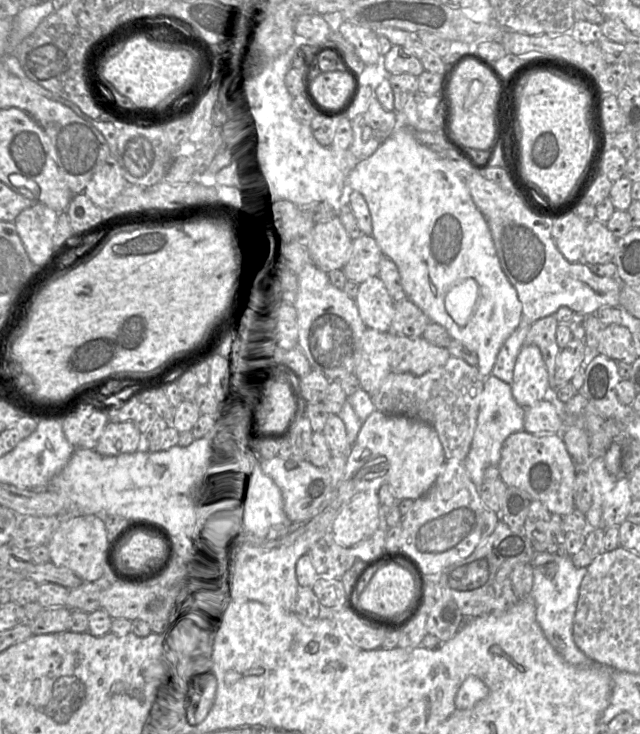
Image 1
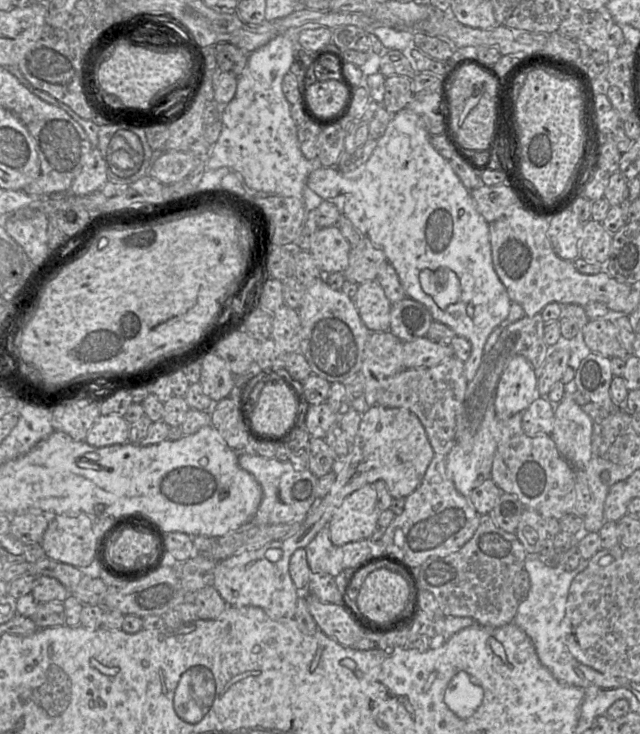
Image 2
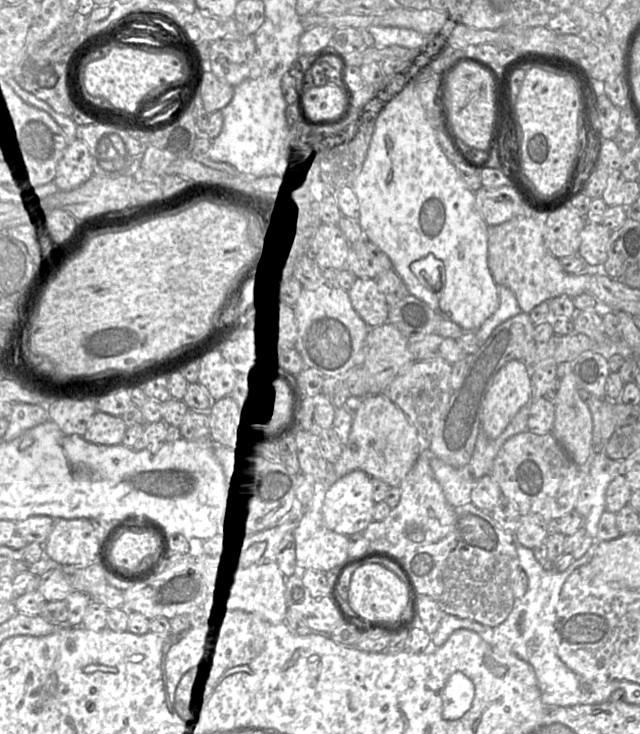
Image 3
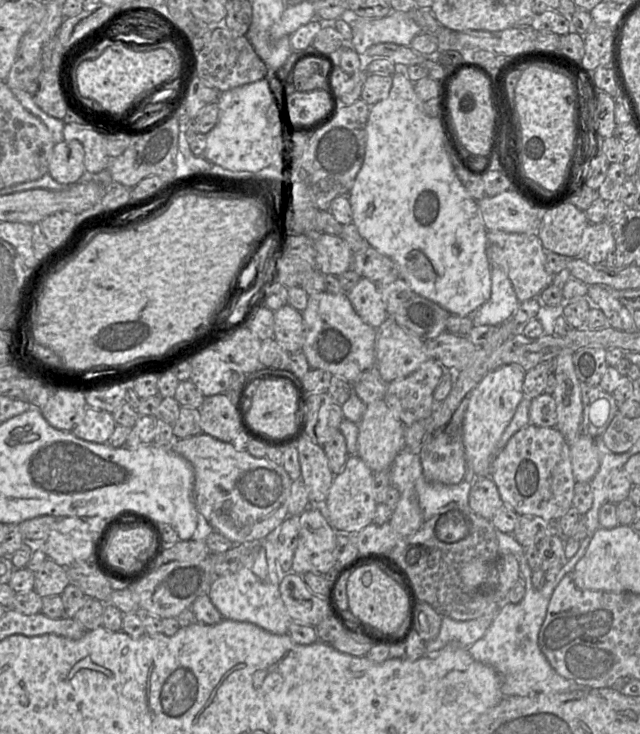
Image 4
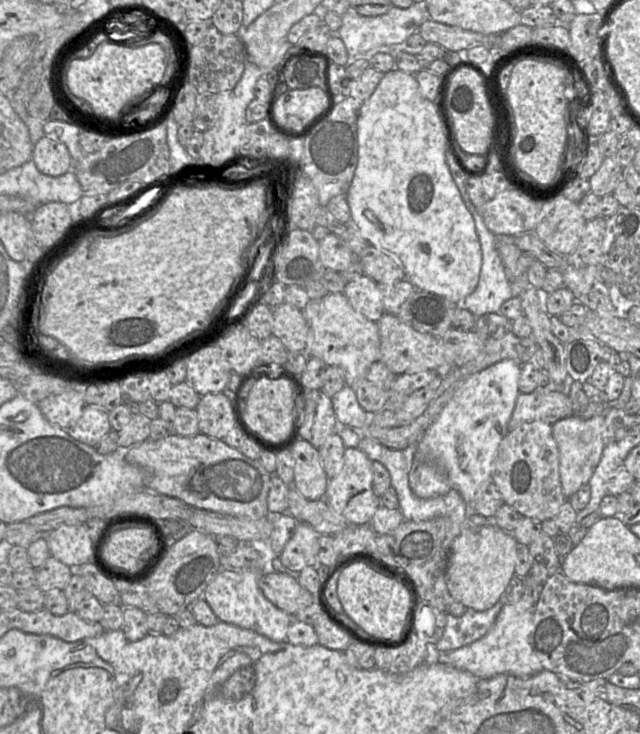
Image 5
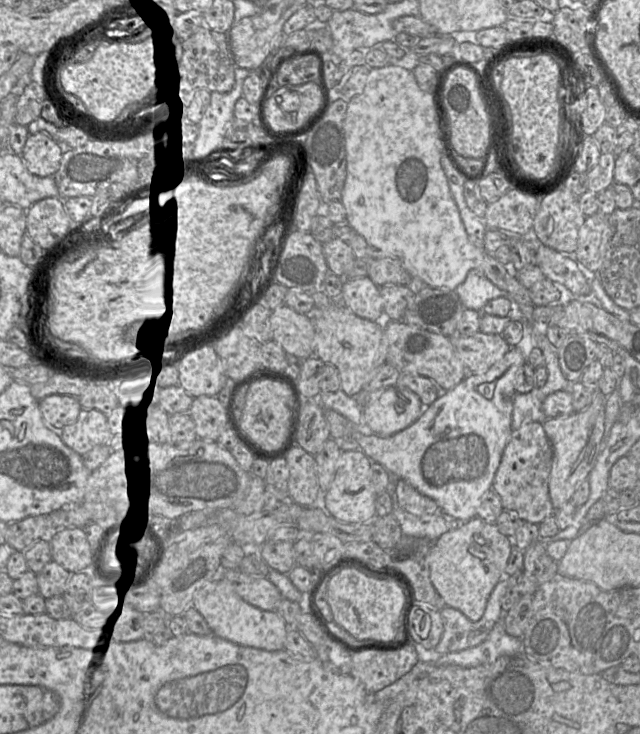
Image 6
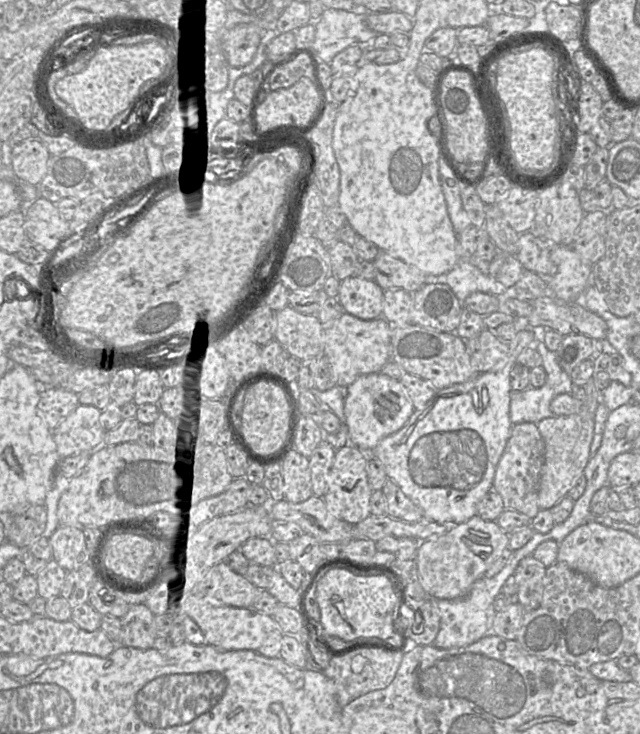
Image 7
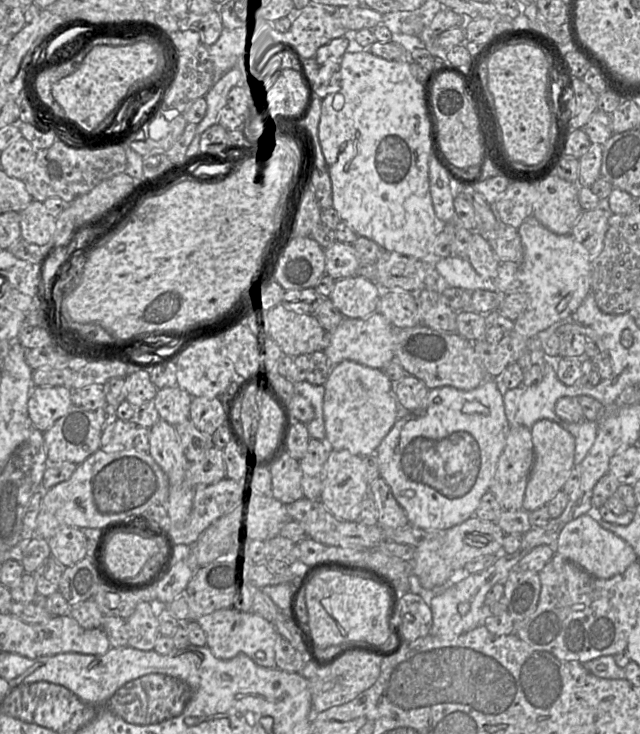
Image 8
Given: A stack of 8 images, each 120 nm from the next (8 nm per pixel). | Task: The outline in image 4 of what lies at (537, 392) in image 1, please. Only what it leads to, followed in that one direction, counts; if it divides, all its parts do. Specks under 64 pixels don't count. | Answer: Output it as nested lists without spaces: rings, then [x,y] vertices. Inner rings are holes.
[[[505,364],[484,376],[472,391],[463,422],[463,443],[470,476],[490,476],[498,443],[524,398],[525,371],[518,364]]]

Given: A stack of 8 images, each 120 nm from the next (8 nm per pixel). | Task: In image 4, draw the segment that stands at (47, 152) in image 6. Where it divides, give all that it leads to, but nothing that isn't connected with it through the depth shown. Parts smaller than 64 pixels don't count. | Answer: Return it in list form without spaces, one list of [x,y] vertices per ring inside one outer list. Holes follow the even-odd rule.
[[[63,140],[55,144],[48,167],[48,175],[63,186],[79,182],[85,175],[84,149],[77,140]]]

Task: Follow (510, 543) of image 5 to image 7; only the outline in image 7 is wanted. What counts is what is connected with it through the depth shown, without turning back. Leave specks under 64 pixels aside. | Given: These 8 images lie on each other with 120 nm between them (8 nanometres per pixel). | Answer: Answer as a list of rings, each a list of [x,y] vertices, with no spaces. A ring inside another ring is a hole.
[[[475,515],[465,523],[451,526],[449,529],[419,543],[416,553],[416,565],[421,586],[432,599],[456,599],[464,596],[471,585],[484,577],[491,564],[508,549],[509,534],[505,533],[495,521],[483,520]]]

